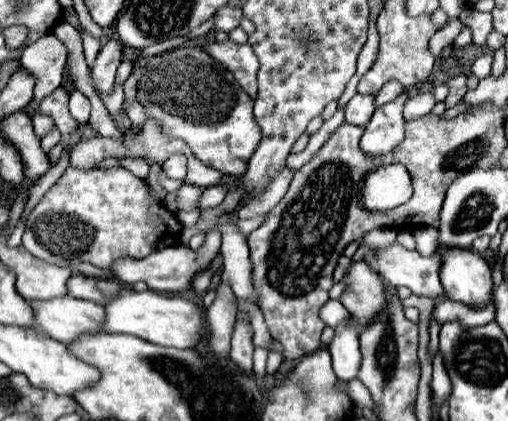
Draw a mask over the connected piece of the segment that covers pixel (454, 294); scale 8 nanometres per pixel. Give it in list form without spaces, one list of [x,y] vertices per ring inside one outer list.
[[[445,248],[439,278],[445,296],[455,302],[477,308],[491,300],[491,268],[487,260],[473,250]]]

